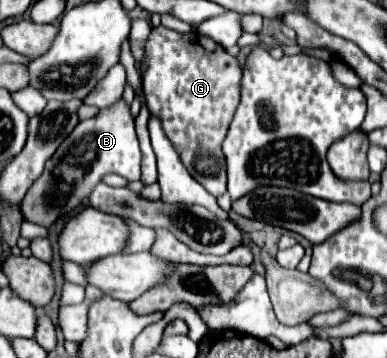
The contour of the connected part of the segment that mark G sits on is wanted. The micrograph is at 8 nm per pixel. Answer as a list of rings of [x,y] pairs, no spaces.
[[[165,26],[153,28],[143,54],[143,90],[149,112],[163,120],[163,130],[181,156],[189,174],[213,196],[221,196],[227,184],[221,142],[239,104],[241,66],[225,50],[201,36],[179,34]]]

